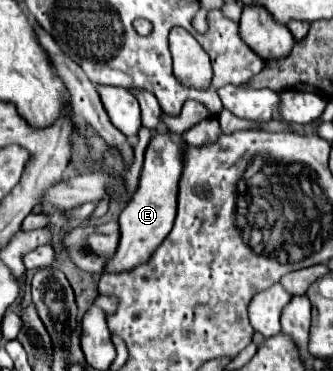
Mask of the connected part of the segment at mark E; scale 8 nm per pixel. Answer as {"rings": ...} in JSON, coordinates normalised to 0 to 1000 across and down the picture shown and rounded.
{"rings":[[[465,361],[453,372],[435,404],[435,442],[417,507],[357,582],[357,609],[363,609],[357,668],[345,690],[315,712],[315,733],[333,739],[387,733],[447,706],[459,679],[502,642],[532,577],[532,501],[544,480],[544,437],[550,437],[550,399],[544,388],[526,388],[508,361]]]}

